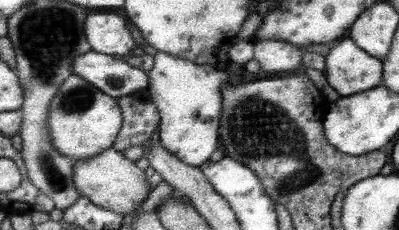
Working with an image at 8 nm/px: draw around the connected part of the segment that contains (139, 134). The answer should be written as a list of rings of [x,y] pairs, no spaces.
[[[135,94],[117,98],[122,109],[124,124],[114,148],[127,151],[129,147],[144,147],[160,127],[162,115],[158,105],[151,99],[136,98]]]

